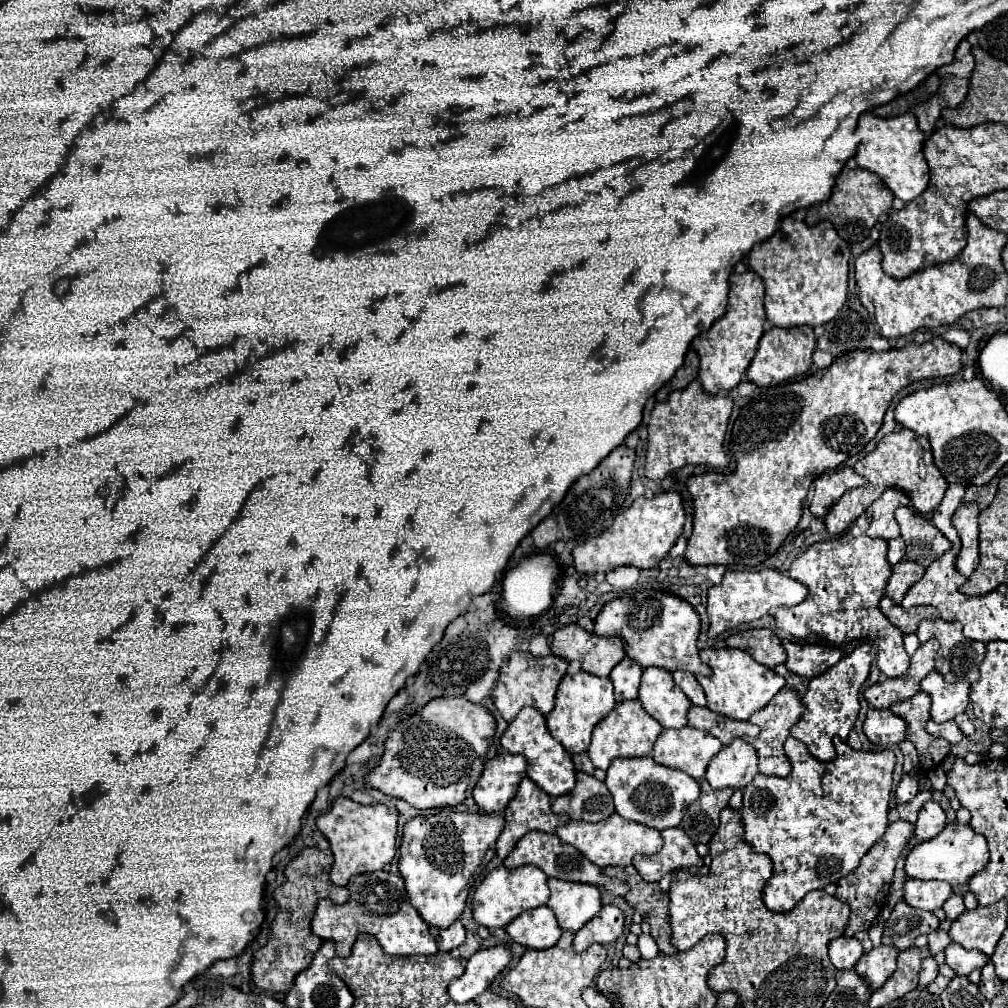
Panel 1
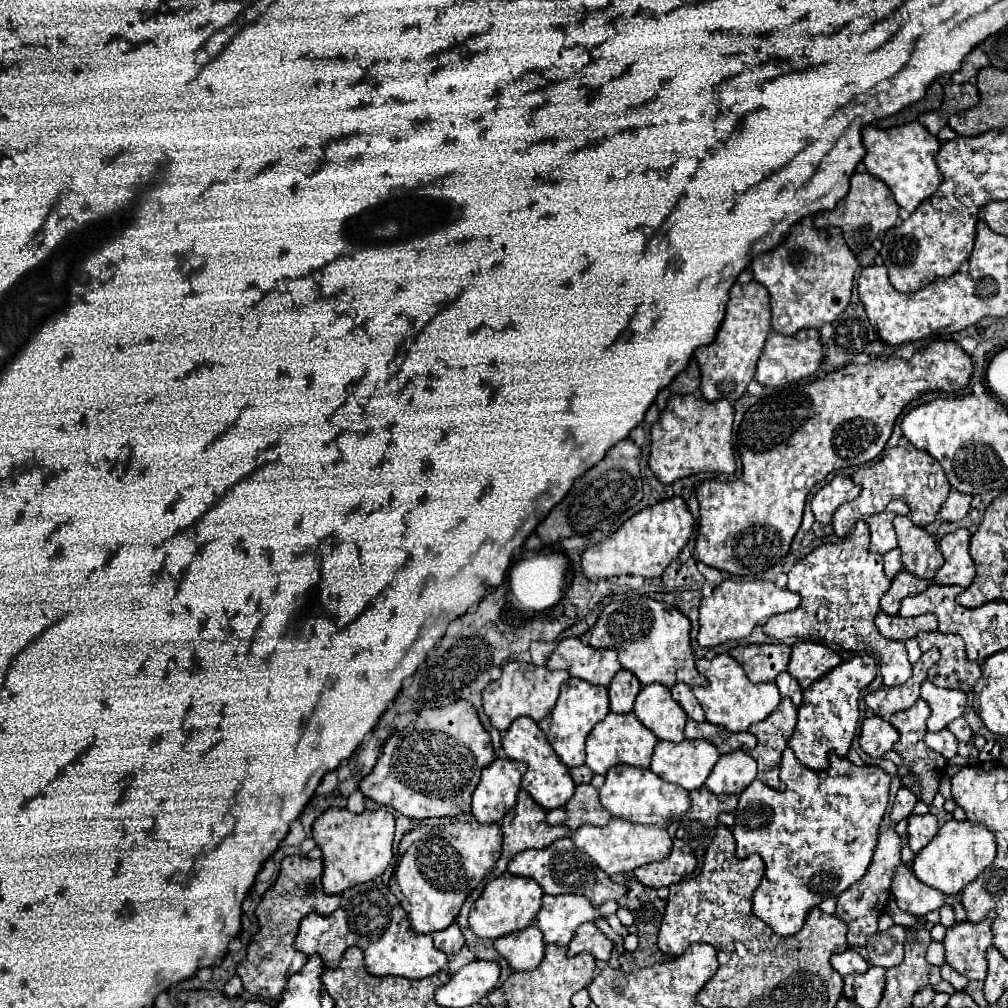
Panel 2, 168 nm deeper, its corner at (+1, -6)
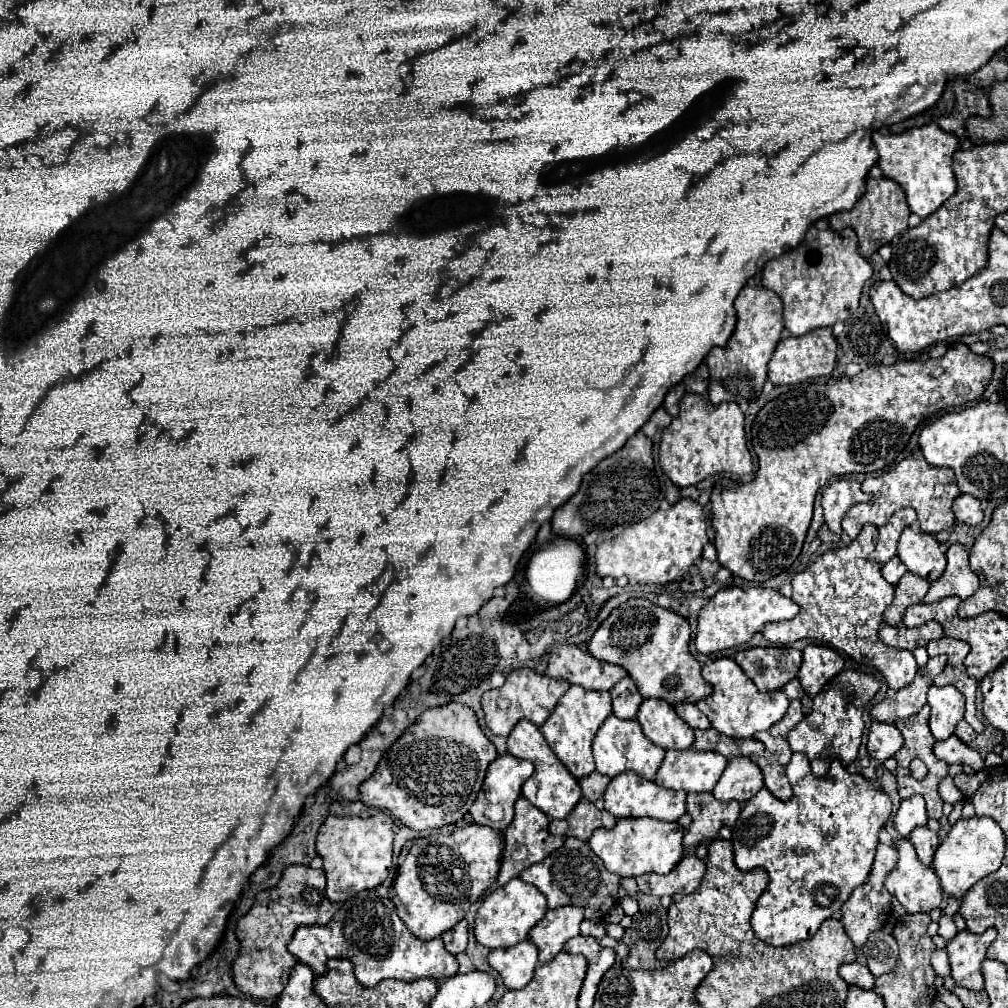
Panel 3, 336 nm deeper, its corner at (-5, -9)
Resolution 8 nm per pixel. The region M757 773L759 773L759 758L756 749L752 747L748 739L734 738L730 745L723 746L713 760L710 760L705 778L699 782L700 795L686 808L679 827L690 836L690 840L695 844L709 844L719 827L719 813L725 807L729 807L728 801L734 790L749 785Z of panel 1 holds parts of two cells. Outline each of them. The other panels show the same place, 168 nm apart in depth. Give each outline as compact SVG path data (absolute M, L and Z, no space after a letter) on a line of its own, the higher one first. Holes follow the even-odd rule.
M734 738L710 760L705 780L714 789L742 789L759 773L756 749L745 738Z
M705 779L699 784L700 795L686 808L679 827L690 836L690 840L695 844L709 844L719 827L719 813L725 807L729 807L728 801L734 790L731 787L714 789Z

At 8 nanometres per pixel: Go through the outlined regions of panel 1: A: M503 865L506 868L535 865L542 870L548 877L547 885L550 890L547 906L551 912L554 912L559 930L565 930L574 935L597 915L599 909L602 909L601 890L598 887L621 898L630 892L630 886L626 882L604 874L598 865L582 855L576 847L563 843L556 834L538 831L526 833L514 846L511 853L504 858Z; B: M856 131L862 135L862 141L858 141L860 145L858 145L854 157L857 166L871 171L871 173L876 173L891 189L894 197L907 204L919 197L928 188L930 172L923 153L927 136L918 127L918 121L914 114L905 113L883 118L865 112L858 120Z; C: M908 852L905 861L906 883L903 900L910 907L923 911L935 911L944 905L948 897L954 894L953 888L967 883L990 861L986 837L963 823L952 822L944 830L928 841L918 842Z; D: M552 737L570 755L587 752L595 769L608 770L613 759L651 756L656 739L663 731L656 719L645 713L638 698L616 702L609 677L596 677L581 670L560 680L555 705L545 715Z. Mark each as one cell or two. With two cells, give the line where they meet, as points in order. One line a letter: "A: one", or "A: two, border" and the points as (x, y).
A: two, border (548, 878), (571, 880), (573, 882), (598, 886)
B: one
C: two, border (907, 877), (942, 880), (952, 888)
D: two, border (617, 702), (591, 730), (587, 751)

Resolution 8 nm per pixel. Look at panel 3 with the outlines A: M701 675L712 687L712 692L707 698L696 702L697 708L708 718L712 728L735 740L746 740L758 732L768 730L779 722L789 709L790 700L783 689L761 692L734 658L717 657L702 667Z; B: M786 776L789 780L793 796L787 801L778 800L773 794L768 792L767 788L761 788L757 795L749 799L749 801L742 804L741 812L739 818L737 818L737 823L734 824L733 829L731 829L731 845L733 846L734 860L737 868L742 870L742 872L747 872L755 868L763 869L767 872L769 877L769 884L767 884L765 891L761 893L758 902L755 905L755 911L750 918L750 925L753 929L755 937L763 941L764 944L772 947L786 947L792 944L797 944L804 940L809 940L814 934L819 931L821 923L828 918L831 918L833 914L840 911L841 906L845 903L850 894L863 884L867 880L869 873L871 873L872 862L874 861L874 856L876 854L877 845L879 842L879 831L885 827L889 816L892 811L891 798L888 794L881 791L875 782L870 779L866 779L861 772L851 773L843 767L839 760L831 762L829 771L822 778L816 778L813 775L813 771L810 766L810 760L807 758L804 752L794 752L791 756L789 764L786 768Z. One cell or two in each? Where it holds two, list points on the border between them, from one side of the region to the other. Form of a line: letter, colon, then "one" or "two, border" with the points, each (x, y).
A: one
B: one

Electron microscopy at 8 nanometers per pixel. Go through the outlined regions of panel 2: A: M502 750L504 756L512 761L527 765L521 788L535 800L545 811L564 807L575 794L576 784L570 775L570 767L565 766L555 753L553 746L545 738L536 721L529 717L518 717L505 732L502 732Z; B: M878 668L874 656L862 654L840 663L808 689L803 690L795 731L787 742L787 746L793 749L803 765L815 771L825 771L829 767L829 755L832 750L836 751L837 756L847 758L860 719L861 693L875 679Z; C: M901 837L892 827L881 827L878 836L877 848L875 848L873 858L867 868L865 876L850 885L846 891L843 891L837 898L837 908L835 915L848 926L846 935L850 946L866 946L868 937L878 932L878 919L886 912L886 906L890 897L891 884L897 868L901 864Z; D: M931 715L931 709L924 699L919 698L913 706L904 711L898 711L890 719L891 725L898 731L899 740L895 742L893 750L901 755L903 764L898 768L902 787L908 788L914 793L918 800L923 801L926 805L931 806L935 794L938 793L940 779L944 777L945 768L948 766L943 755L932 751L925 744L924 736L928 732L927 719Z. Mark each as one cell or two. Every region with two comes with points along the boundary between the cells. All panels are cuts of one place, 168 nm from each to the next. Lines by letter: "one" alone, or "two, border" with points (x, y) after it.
A: one
B: one
C: one
D: one

